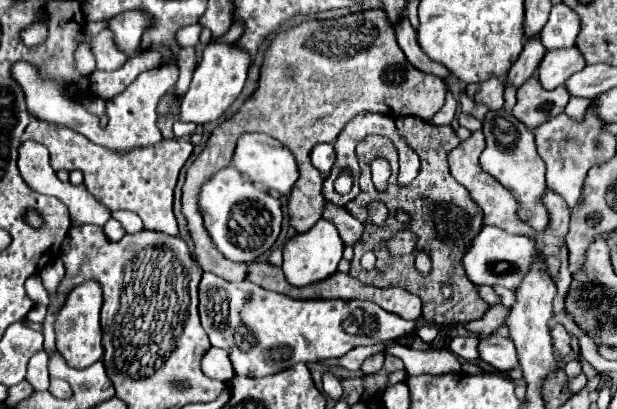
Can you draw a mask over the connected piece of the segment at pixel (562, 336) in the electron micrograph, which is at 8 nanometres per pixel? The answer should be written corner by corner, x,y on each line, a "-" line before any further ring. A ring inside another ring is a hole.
555,324
555,326
551,328
551,336
553,336
553,346
555,346
555,350
557,350
561,356
569,356
569,354
573,352
573,348
571,348
571,336
569,336
569,332
565,330
563,324

